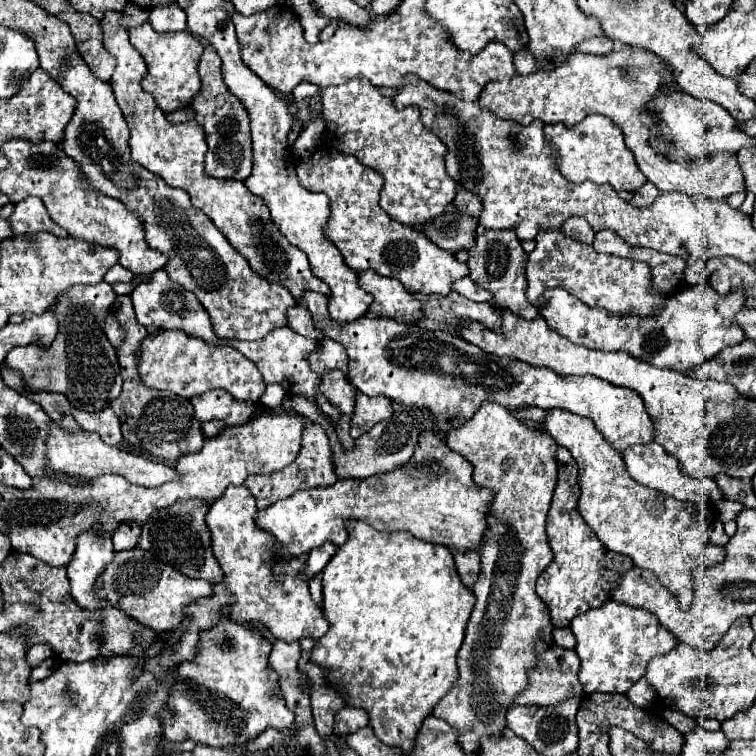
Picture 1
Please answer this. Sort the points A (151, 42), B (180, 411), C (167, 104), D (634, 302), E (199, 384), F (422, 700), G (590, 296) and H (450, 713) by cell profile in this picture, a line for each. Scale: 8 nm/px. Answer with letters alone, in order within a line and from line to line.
A C
B
D G
E
F
H

